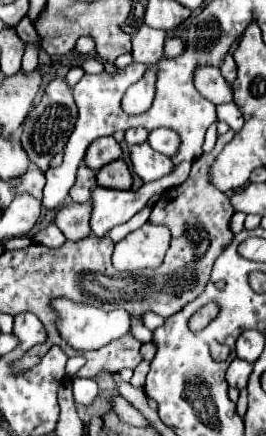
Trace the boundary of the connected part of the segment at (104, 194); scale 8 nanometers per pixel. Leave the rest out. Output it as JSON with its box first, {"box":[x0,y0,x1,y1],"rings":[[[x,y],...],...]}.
{"box":[91,165,189,235],"rings":[[[179,165],[171,175],[145,183],[137,191],[121,191],[121,189],[107,189],[107,187],[95,187],[91,189],[91,203],[93,203],[93,217],[91,217],[91,231],[99,235],[107,235],[107,231],[115,225],[121,225],[129,221],[137,211],[141,211],[149,197],[161,195],[163,191],[179,185],[185,181],[189,169],[185,165]]]}

